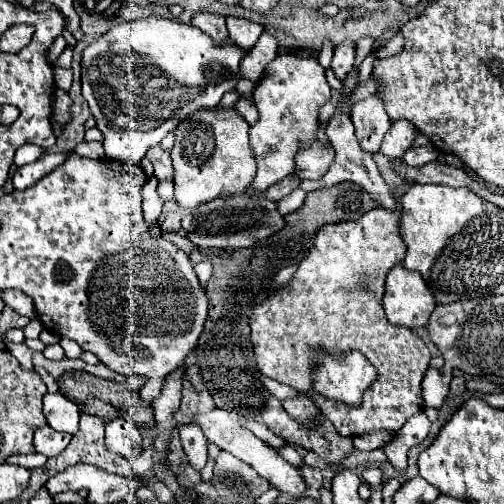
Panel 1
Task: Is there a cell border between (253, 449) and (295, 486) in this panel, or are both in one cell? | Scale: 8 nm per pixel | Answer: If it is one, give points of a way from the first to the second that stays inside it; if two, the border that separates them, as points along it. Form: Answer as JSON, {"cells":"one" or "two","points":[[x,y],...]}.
{"cells":"one","points":[[276,472]]}

